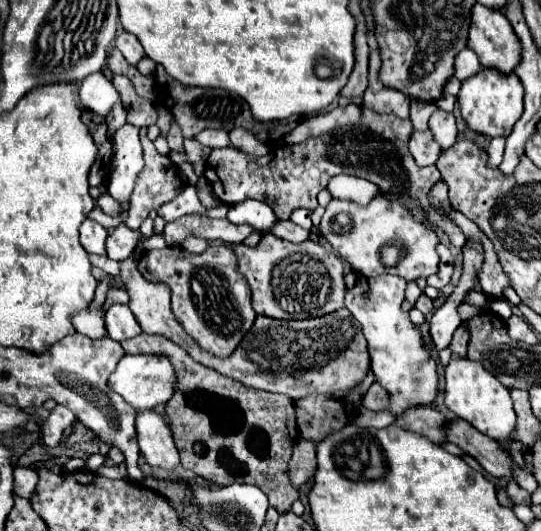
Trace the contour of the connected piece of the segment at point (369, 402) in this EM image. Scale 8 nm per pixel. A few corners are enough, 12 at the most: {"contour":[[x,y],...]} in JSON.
{"contour":[[372,383],[362,405],[372,411],[388,409],[390,393]]}

